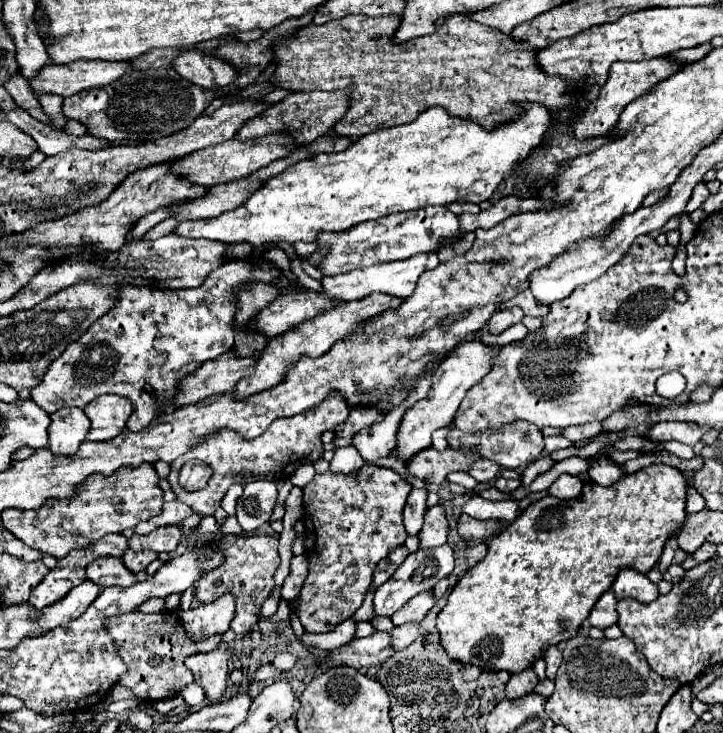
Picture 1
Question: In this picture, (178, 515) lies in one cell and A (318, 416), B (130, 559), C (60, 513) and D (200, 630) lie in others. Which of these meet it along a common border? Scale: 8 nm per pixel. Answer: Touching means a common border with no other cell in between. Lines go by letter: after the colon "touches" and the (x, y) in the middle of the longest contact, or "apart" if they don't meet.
A: touches (186, 505)
B: apart
C: touches (151, 517)
D: apart

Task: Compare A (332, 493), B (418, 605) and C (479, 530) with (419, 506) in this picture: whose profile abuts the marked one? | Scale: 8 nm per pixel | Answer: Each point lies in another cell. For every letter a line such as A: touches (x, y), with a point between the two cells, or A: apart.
A: touches (402, 512)
B: apart
C: apart

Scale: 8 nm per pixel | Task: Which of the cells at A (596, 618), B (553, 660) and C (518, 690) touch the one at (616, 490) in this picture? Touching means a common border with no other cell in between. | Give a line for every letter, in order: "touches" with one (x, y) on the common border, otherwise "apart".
A: touches (596, 602)
B: touches (548, 647)
C: touches (520, 671)

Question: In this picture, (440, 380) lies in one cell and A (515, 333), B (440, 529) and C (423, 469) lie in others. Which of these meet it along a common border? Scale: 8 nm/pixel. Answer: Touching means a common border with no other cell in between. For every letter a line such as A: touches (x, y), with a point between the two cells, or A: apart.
A: touches (482, 341)
B: apart
C: touches (418, 453)

